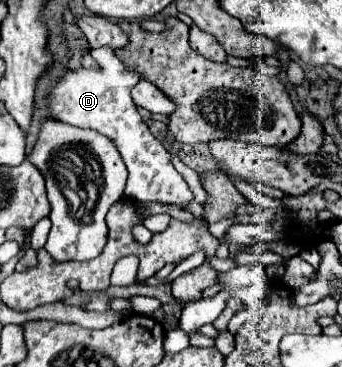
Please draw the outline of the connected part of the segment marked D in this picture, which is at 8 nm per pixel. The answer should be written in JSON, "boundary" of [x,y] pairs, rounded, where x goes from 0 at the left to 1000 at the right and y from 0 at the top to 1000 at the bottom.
{"boundary":[[[325,131],[266,136],[284,185],[196,185],[190,202],[143,234],[137,300],[155,322],[196,332],[208,343],[272,349],[313,371],[348,409],[377,485],[365,507],[365,534],[401,550],[471,550],[471,556],[547,556],[564,545],[558,518],[535,480],[494,441],[494,414],[477,392],[436,360],[430,338],[401,305],[383,272],[383,240],[412,218],[412,207],[377,196]]]}

